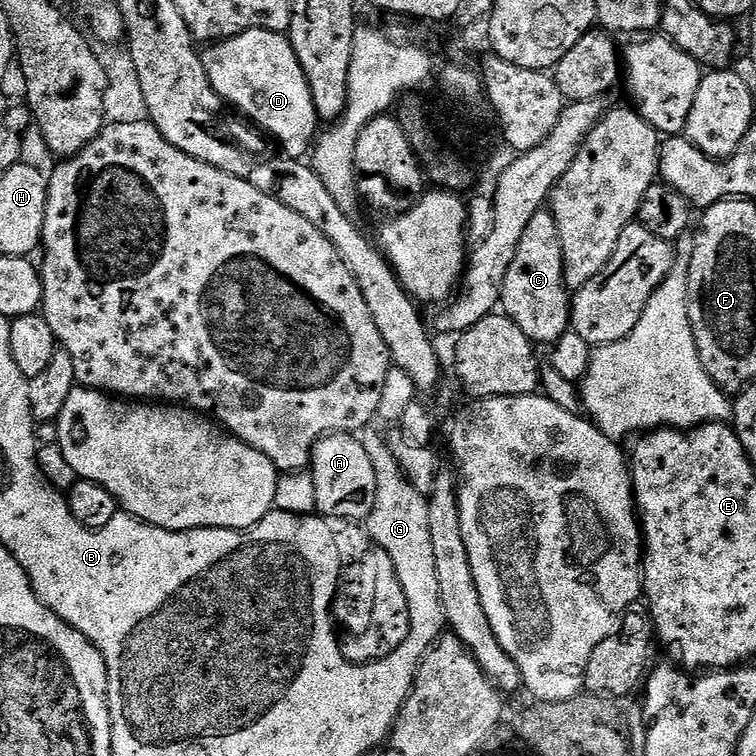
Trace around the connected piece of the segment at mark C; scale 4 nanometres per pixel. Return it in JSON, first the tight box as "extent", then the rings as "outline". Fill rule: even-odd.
{"extent":[499,210,570,346],"outline":[[[541,210],[530,218],[530,226],[526,226],[522,242],[518,242],[518,254],[514,254],[510,270],[506,270],[499,303],[503,315],[510,317],[533,345],[551,346],[562,333],[569,331],[570,292],[564,283],[562,242],[551,211]]]}

